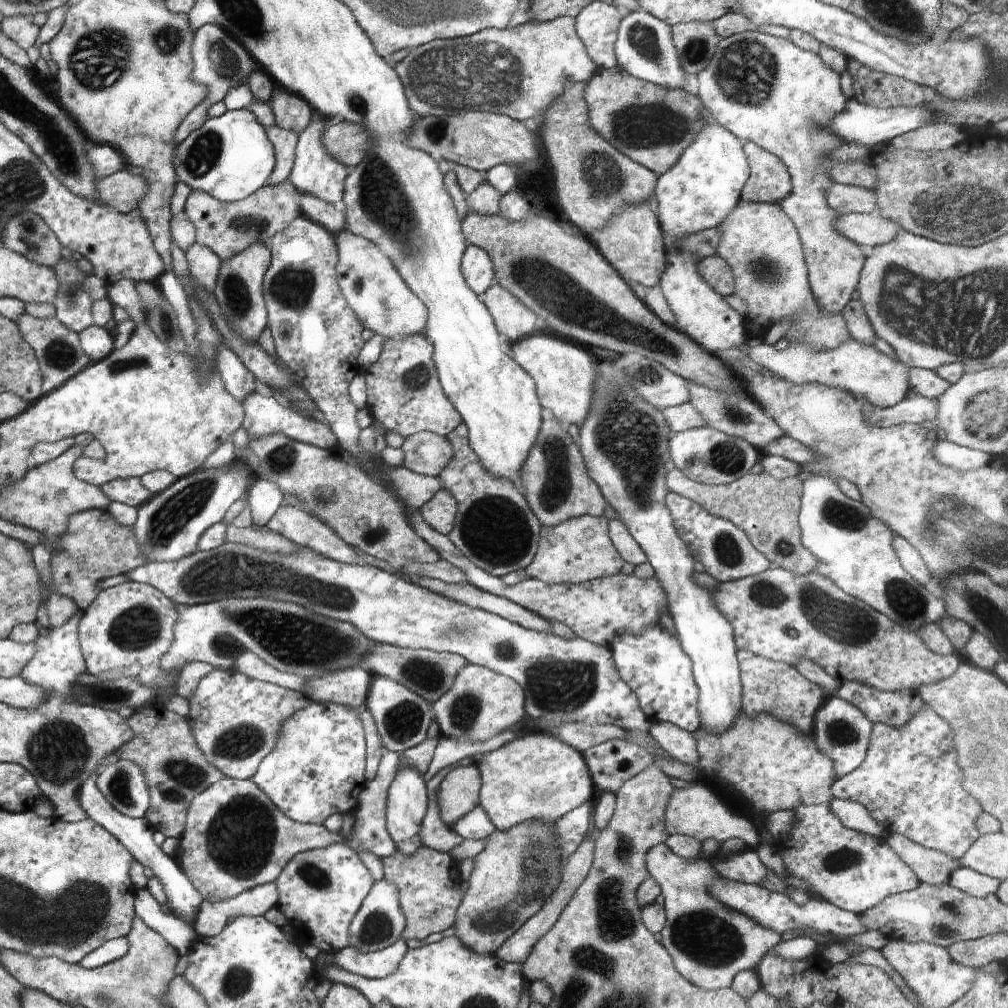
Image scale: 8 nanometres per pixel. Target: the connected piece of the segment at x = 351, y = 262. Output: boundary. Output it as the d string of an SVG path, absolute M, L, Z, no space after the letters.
M348 230L338 232L335 242L338 251L336 278L342 296L364 329L384 336L384 340L424 333L428 318L426 306L410 292L386 253L373 242Z

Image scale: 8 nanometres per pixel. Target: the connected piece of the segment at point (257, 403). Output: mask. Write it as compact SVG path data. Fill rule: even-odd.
M254 390L246 400L242 400L244 408L244 422L242 428L246 430L248 438L264 438L268 434L284 434L288 438L306 443L318 448L329 449L336 443L336 436L329 425L323 419L303 417L300 412L296 412L294 407L285 403L279 403L273 396L264 396Z

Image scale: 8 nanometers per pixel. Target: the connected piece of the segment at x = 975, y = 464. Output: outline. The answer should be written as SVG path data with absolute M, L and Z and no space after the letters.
M938 441L932 448L934 458L952 470L968 472L989 464L989 456L982 451L966 448L948 441Z

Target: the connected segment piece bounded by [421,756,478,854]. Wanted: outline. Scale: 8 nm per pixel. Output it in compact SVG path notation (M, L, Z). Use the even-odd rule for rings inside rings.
M466 756L460 762L456 762L454 766L448 766L444 770L436 772L430 780L426 781L428 810L421 826L421 840L426 847L449 854L454 846L458 846L462 840L465 840L462 836L458 836L452 827L442 822L440 808L438 808L438 796L436 794L438 794L440 782L444 780L450 770L454 770L458 766L469 766L477 763L472 756Z

